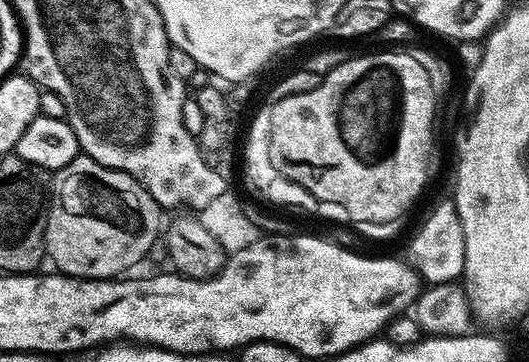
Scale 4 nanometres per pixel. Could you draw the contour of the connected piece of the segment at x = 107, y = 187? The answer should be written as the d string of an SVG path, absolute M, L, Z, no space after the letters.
M80 153L76 158L71 161L68 165L64 165L62 171L55 171L52 175L52 194L50 196L50 212L46 218L46 241L44 244L45 254L55 263L57 270L63 275L71 275L77 279L117 279L119 277L125 276L126 271L129 267L134 267L150 250L154 247L154 242L159 242L160 232L164 227L164 215L163 208L158 206L158 202L151 197L144 188L137 183L134 178L128 173L123 171L117 171L111 167L105 167L97 163L94 158L85 153Z

